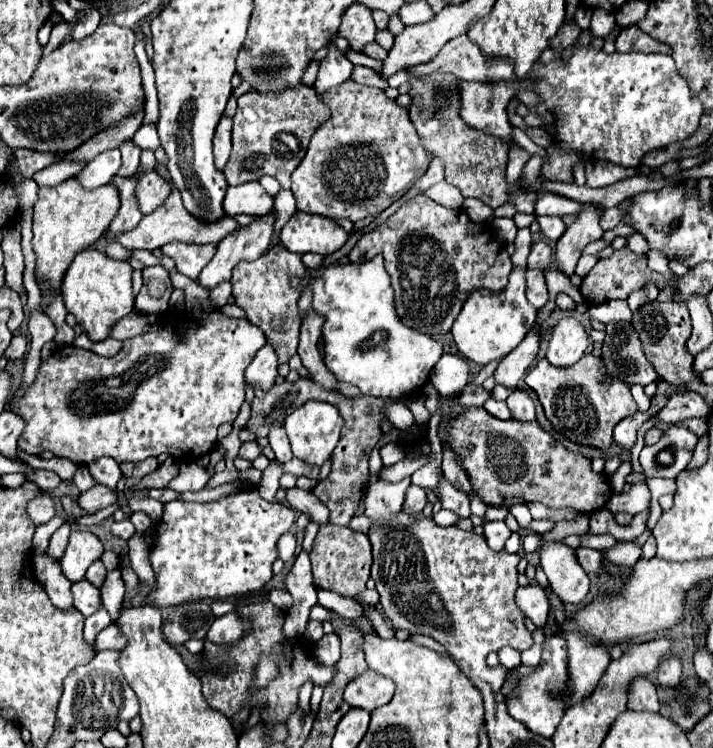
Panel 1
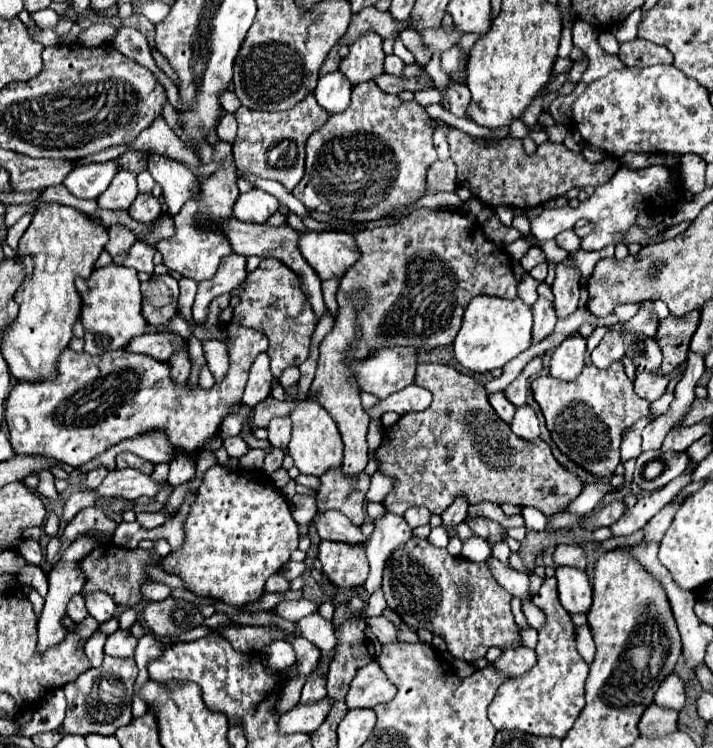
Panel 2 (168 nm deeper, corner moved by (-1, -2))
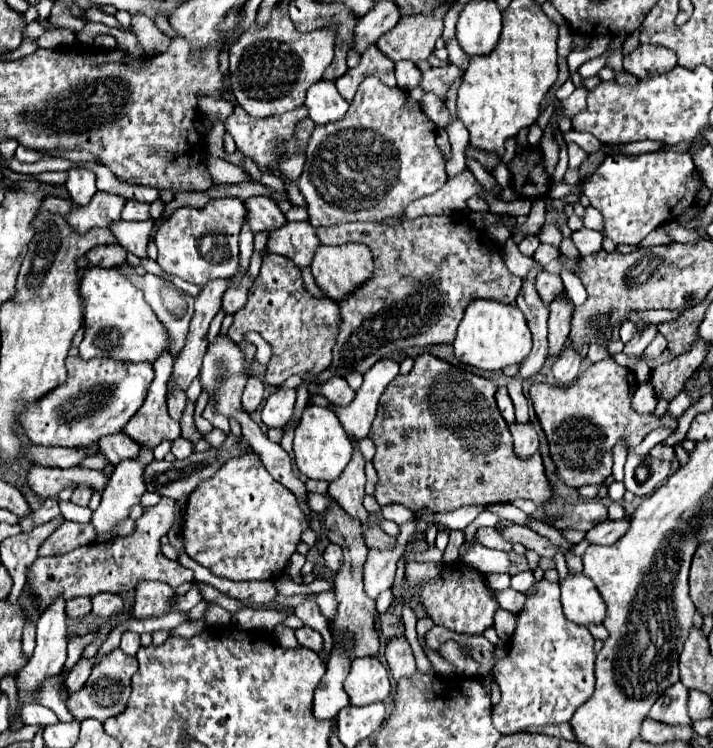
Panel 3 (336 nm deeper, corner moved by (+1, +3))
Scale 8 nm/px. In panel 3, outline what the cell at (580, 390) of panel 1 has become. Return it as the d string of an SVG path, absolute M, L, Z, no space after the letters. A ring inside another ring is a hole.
M604 358L592 364L570 386L550 386L544 382L530 386L530 398L536 416L546 432L550 454L558 466L560 478L574 488L586 484L600 484L612 474L612 446L624 438L628 446L642 442L644 434L654 428L678 428L678 418L670 412L656 416L640 414L632 408L632 396L636 392L636 376L632 370L622 368L614 358Z

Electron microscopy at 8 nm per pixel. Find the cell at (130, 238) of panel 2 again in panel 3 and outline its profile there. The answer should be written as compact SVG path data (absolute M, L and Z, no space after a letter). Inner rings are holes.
M102 244L94 246L86 258L90 260L90 266L104 266L104 268L118 268L126 262L128 250L120 244Z

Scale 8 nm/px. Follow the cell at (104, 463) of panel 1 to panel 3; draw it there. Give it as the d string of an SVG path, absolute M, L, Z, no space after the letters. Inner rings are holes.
M78 484L70 500L72 500L74 504L88 506L88 502L90 502L90 496L92 496L92 486L88 486L88 484Z

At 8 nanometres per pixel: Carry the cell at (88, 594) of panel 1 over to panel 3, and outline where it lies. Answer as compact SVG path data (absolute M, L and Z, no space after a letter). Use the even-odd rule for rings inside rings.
M96 594L92 598L92 612L96 616L110 618L110 616L116 616L122 608L124 608L122 596L116 596L116 594Z

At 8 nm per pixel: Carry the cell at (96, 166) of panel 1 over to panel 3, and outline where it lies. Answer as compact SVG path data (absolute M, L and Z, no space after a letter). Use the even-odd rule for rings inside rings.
M70 168L64 186L68 188L72 200L84 206L96 194L96 174L88 168Z

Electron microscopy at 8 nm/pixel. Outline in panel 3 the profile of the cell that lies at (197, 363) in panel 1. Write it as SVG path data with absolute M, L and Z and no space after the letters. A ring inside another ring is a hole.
M68 356L66 370L68 380L62 386L28 402L18 416L18 426L32 444L90 448L102 436L118 434L140 410L154 380L154 366L150 362L122 362L114 358L82 360L80 356Z

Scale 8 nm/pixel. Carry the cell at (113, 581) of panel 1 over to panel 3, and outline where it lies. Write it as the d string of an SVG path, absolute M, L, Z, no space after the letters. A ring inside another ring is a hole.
M60 672L52 678L46 678L40 684L40 690L36 690L34 694L36 694L36 704L42 704L42 706L50 708L58 716L60 722L74 720L72 714L66 710L66 704L64 704L64 694L68 694L64 672Z

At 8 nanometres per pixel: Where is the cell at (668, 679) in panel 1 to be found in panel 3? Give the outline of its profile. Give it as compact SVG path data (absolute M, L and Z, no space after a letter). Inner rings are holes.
M676 682L668 690L664 690L664 694L654 702L648 716L666 724L692 724L686 710L686 700L688 688L682 682Z

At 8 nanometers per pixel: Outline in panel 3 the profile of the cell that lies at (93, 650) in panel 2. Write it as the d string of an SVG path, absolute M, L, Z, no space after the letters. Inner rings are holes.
M80 658L78 664L72 666L72 670L66 678L68 692L76 692L76 690L80 690L80 686L84 686L84 682L88 680L88 676L92 672L92 666L94 666L94 658Z

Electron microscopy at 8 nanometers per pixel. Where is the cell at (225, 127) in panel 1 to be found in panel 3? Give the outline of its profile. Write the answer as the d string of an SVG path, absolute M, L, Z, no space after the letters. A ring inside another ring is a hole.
M226 196L226 198L216 198L210 200L204 208L196 210L192 206L184 206L176 210L156 232L154 242L158 246L158 264L162 270L168 274L180 276L186 282L192 284L206 284L212 278L230 278L238 270L238 234L244 222L244 202L236 196Z

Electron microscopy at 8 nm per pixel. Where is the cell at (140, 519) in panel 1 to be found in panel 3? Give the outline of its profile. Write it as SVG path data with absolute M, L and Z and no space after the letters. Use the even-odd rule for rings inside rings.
M162 498L156 506L144 508L144 514L136 520L136 528L130 536L116 536L108 544L88 544L76 548L70 554L38 558L28 570L28 586L30 592L38 596L40 608L44 610L56 596L78 598L78 596L96 596L100 592L126 594L136 590L136 586L144 580L166 582L172 588L178 588L182 582L192 580L192 572L180 566L176 560L168 560L160 552L160 538L174 524L176 502L172 498Z

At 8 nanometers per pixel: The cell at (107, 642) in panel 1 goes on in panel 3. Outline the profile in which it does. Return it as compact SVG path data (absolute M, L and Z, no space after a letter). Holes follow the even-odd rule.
M124 632L120 638L120 650L126 654L136 654L140 648L140 636L136 632Z

